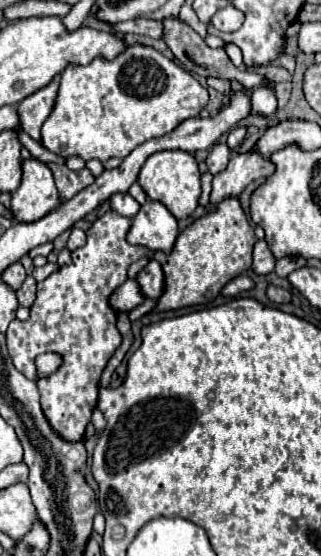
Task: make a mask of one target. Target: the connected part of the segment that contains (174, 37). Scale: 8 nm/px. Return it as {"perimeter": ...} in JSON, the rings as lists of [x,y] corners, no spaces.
{"perimeter":[[[173,17],[173,19],[163,19],[163,41],[169,45],[169,49],[175,53],[175,57],[185,65],[187,71],[191,71],[193,75],[203,75],[203,77],[221,77],[221,79],[237,79],[243,83],[243,87],[247,91],[251,91],[253,87],[259,87],[259,85],[267,85],[267,87],[275,87],[273,81],[269,81],[267,77],[259,75],[259,73],[253,73],[253,71],[241,71],[237,69],[231,59],[227,57],[225,49],[211,49],[203,37],[199,37],[187,23],[183,23],[181,19]]]}

